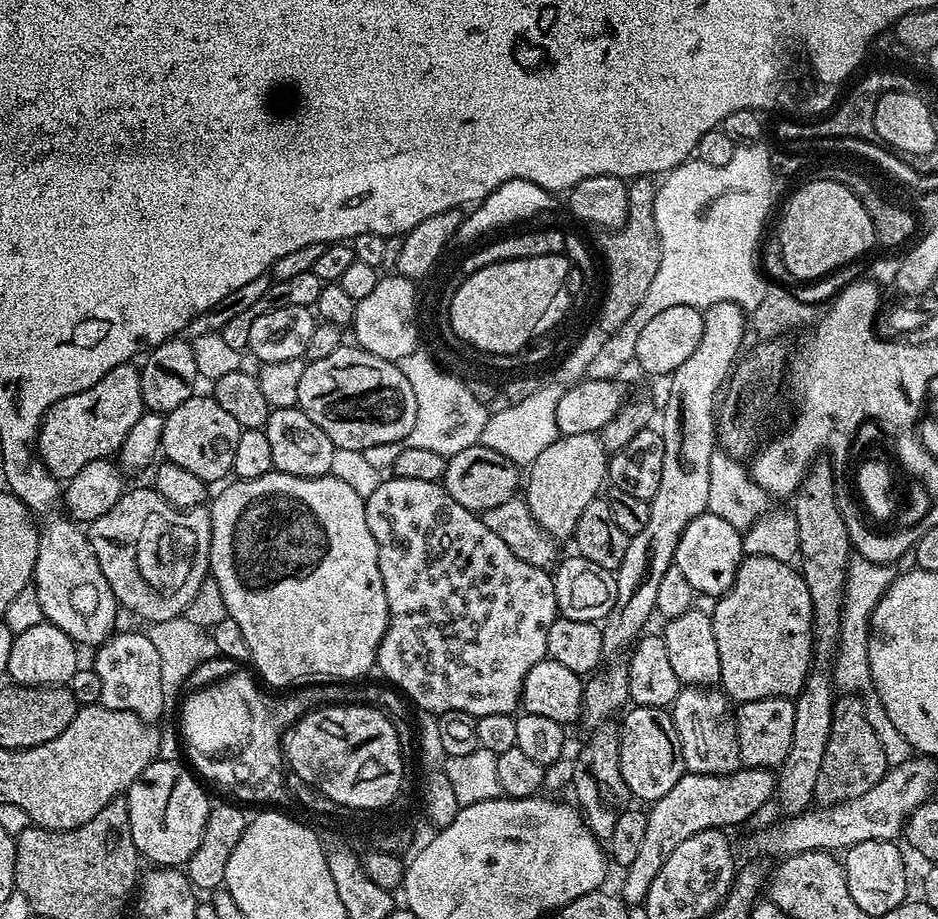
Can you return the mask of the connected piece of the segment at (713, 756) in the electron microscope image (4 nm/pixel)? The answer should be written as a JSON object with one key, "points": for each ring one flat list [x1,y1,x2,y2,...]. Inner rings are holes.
{"points":[[684,686,673,701,670,711,678,730,684,766,688,772,725,776,742,767,738,750,736,717,723,691,708,686]]}

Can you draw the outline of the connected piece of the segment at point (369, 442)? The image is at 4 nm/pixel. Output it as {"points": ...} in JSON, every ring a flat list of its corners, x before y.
{"points":[[341,346,327,358,305,363,298,382,298,406,343,451,363,454,368,447,407,438,414,429,418,408,406,375,396,362,378,358,358,346,348,347]]}

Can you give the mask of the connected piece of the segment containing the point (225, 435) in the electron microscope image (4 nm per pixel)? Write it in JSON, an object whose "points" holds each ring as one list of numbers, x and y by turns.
{"points":[[194,394,178,410,164,416,164,429,162,430,162,456,169,464,177,464,190,470,198,478,215,482,223,481,224,475,229,475,234,466,234,450,238,450,238,438,241,426,234,422,234,417,226,414,222,406,213,400,211,395]]}

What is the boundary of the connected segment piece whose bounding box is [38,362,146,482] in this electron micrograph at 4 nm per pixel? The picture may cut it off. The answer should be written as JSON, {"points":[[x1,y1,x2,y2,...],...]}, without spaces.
{"points":[[132,362,114,366,114,370,94,382,90,390,70,394,48,409,40,426,38,455,57,480,71,481,72,476,90,462,119,453,126,434,130,434,134,422,138,422,145,411,139,367]]}

